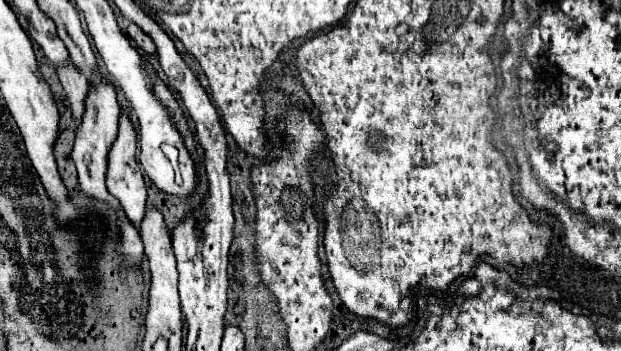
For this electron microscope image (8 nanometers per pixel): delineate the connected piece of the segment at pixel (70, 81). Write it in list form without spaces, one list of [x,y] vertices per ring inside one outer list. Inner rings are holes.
[[[69,61],[65,65],[59,65],[57,75],[59,75],[59,81],[65,89],[65,95],[67,95],[69,103],[71,103],[73,117],[79,123],[81,115],[85,111],[85,95],[89,91],[89,83],[85,81],[85,77],[81,77],[81,73],[77,73],[77,65],[73,65],[73,61]]]

